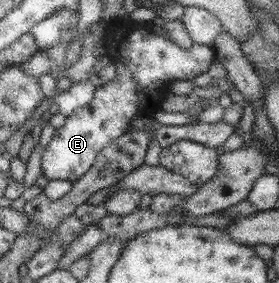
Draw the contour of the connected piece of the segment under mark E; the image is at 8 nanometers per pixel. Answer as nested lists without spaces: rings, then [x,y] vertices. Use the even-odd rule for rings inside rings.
[[[118,27],[118,29],[112,31],[112,37],[114,35],[118,37],[118,41],[123,39],[128,43],[125,47],[118,47],[114,42],[111,46],[107,46],[107,54],[111,63],[114,63],[117,68],[117,76],[114,80],[103,84],[102,87],[98,87],[96,89],[96,100],[76,109],[72,115],[65,119],[64,125],[55,131],[54,138],[50,141],[41,157],[43,175],[48,180],[57,179],[75,182],[80,179],[94,165],[98,153],[124,134],[131,126],[133,119],[136,117],[148,117],[148,115],[158,111],[160,101],[162,101],[164,82],[175,80],[192,82],[201,73],[206,73],[210,69],[212,61],[215,60],[216,51],[212,48],[212,45],[195,43],[190,49],[182,49],[166,35],[158,36],[145,28],[138,28],[124,38],[124,29]]]

